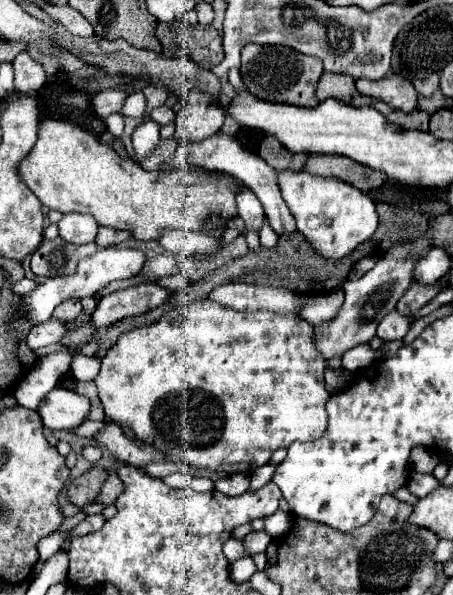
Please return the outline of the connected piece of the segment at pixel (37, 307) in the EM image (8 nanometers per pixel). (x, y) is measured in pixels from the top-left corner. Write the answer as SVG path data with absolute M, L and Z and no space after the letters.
M100 248L94 256L80 260L78 270L72 276L58 276L58 278L48 278L46 282L42 282L34 292L26 294L24 302L26 302L26 310L24 316L28 316L34 322L46 322L54 308L68 300L68 298L84 298L84 296L94 296L100 288L104 288L108 282L112 280L124 280L124 278L132 278L140 272L144 264L144 254L140 250L130 250L130 248Z

